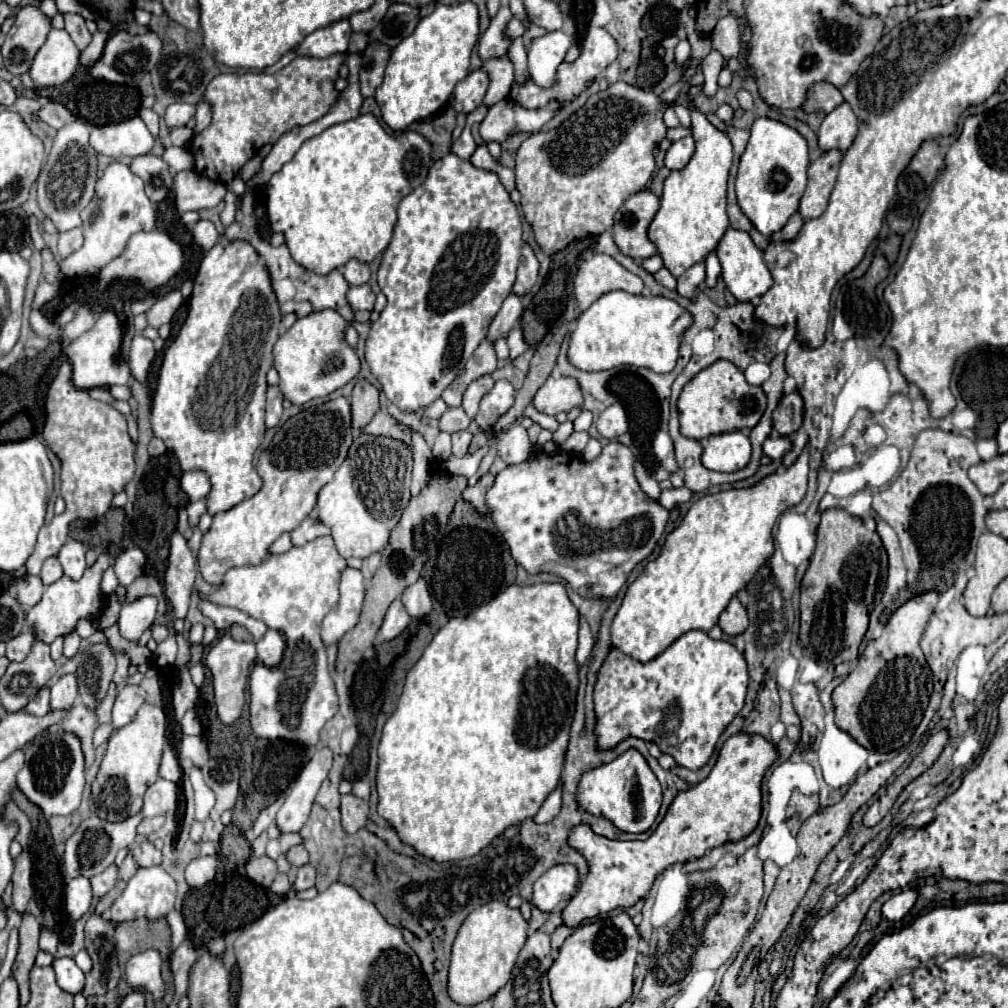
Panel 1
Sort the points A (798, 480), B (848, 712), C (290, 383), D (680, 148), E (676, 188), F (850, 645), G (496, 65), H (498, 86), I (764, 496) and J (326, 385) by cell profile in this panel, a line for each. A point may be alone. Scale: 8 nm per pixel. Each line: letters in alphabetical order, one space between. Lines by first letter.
A I
B
C J
D
E
F
G H

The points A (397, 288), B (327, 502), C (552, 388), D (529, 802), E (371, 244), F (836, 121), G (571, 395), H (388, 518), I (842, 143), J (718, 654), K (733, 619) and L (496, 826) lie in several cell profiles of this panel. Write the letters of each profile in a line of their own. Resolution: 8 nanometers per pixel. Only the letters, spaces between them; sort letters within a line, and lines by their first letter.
A
B H
C G
D L
E
F I
J
K

